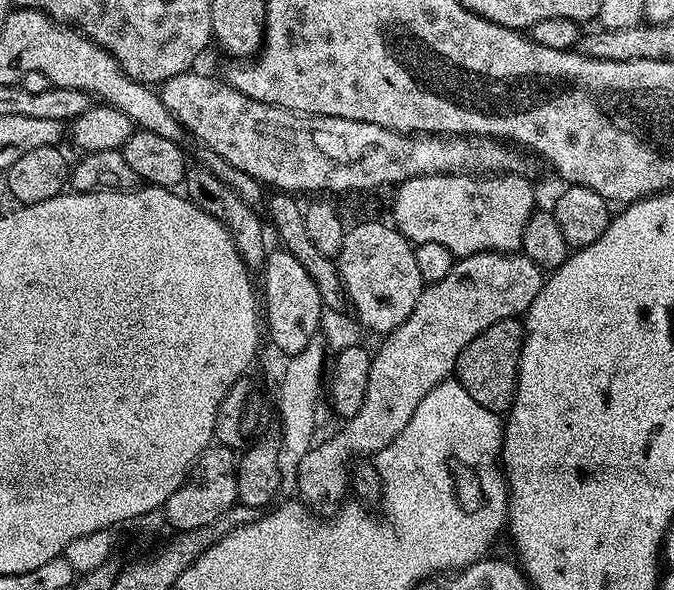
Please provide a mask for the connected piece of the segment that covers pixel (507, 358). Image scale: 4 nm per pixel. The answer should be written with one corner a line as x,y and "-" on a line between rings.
519,319
494,322
494,326
486,326
462,354
458,354
458,362
454,369
454,378
478,402
478,406
486,406
486,410
497,414
507,413
512,407
512,399
516,393
516,379
520,355
524,345
524,326

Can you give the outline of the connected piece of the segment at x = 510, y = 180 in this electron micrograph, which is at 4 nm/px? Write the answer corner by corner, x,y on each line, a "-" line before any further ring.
441,174
438,176
415,176
409,180
403,180
395,185
392,196
391,223
405,238
411,240
413,245
422,242
438,242
438,246
446,246
446,250
452,252
453,257
473,256
476,252
516,252
522,242
522,230
526,228
526,222
532,217
536,204
536,192
532,189
530,181
524,174

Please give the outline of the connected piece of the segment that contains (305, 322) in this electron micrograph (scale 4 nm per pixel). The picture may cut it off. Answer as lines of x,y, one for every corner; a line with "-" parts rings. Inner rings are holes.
272,250
264,257
264,288
262,284
262,308
266,313
266,332
272,335
272,344
285,357
291,357
309,345
310,338
320,330
320,315
326,312
314,281
301,262
285,250

